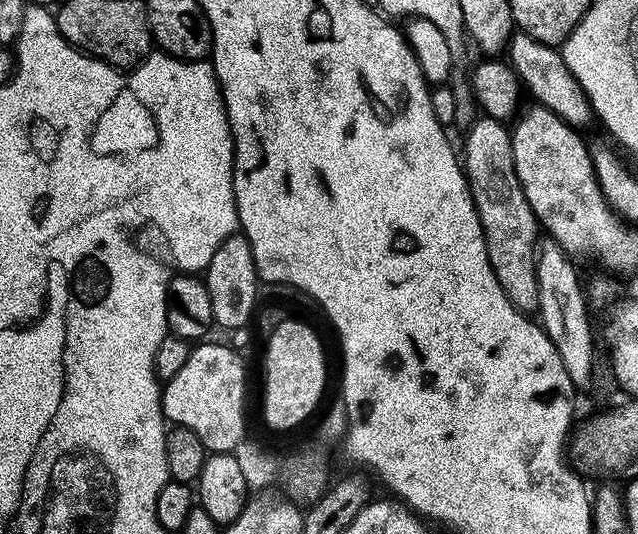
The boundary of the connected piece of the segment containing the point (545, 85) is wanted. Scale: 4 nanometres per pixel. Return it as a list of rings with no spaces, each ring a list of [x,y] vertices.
[[[516,31],[511,37],[511,43],[505,49],[509,67],[519,78],[519,83],[536,96],[538,103],[553,114],[557,114],[564,122],[576,130],[583,130],[590,120],[593,120],[591,104],[581,90],[581,86],[570,70],[565,66],[563,53],[558,47],[537,42],[532,36]]]

